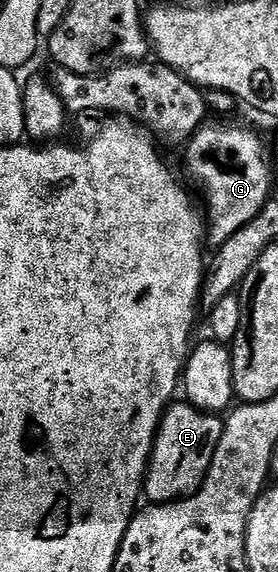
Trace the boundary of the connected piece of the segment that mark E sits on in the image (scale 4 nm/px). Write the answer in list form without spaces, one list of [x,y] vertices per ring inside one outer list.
[[[188,403],[170,404],[161,416],[157,438],[153,441],[153,454],[145,470],[143,493],[153,503],[180,501],[201,488],[205,474],[217,450],[223,421],[220,416],[203,413]]]

